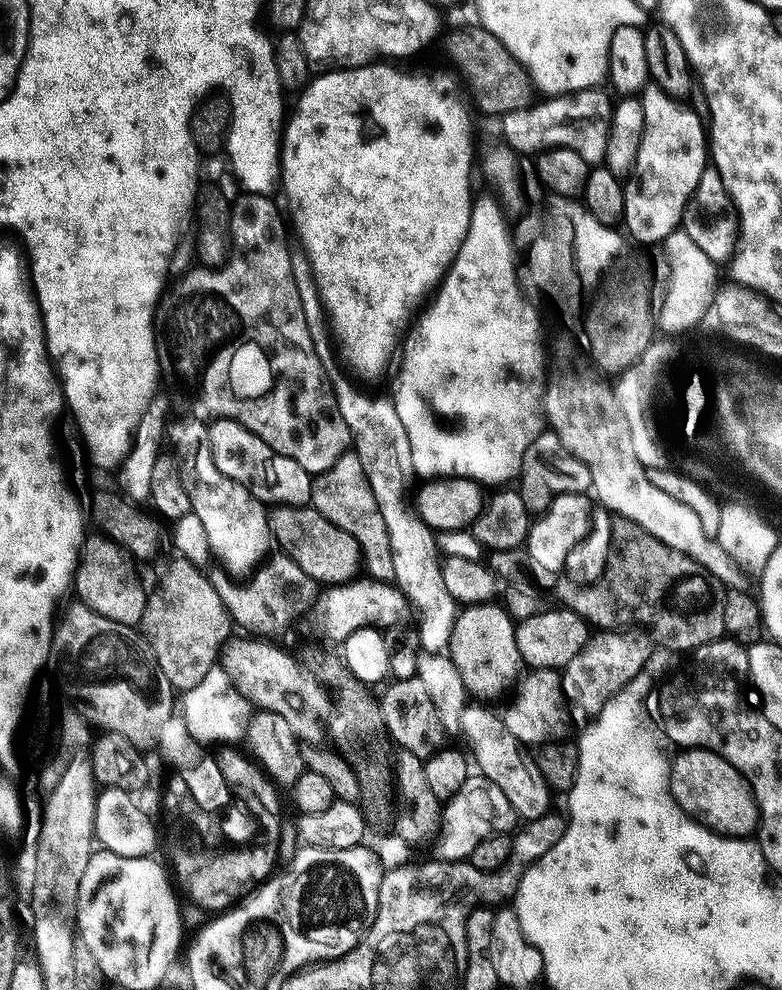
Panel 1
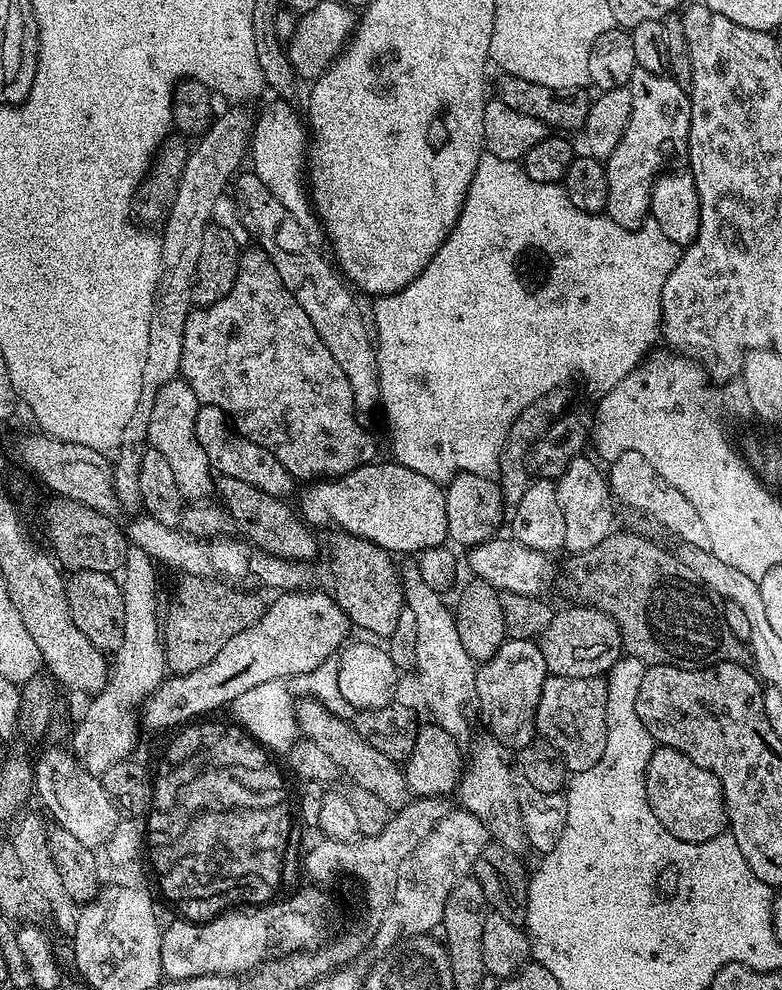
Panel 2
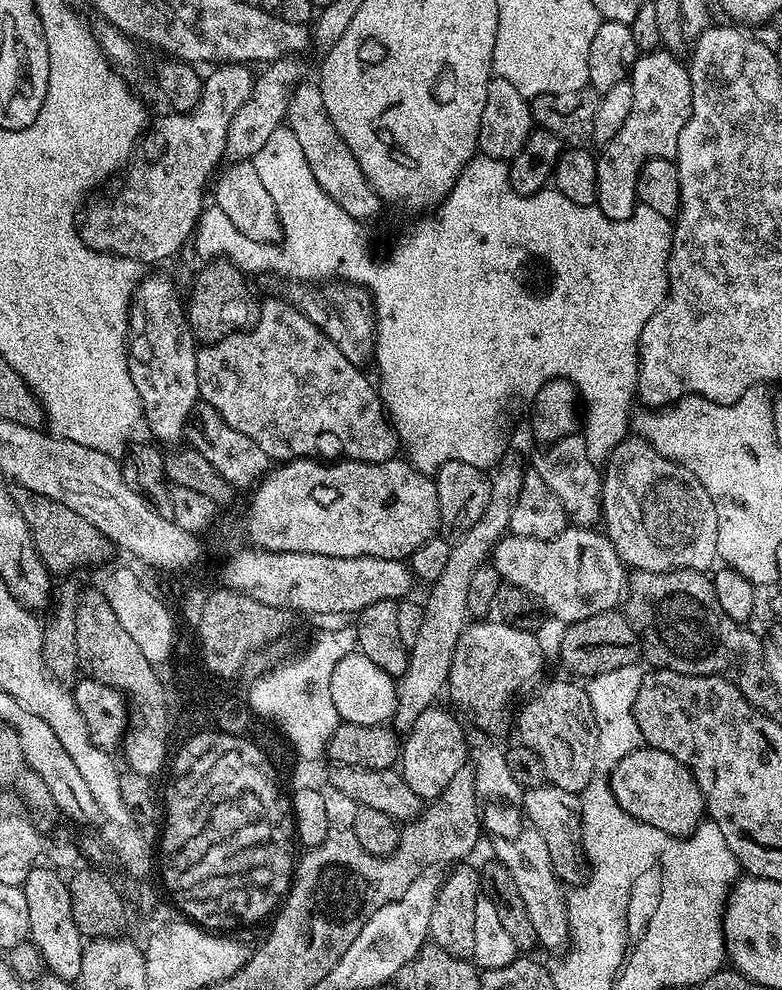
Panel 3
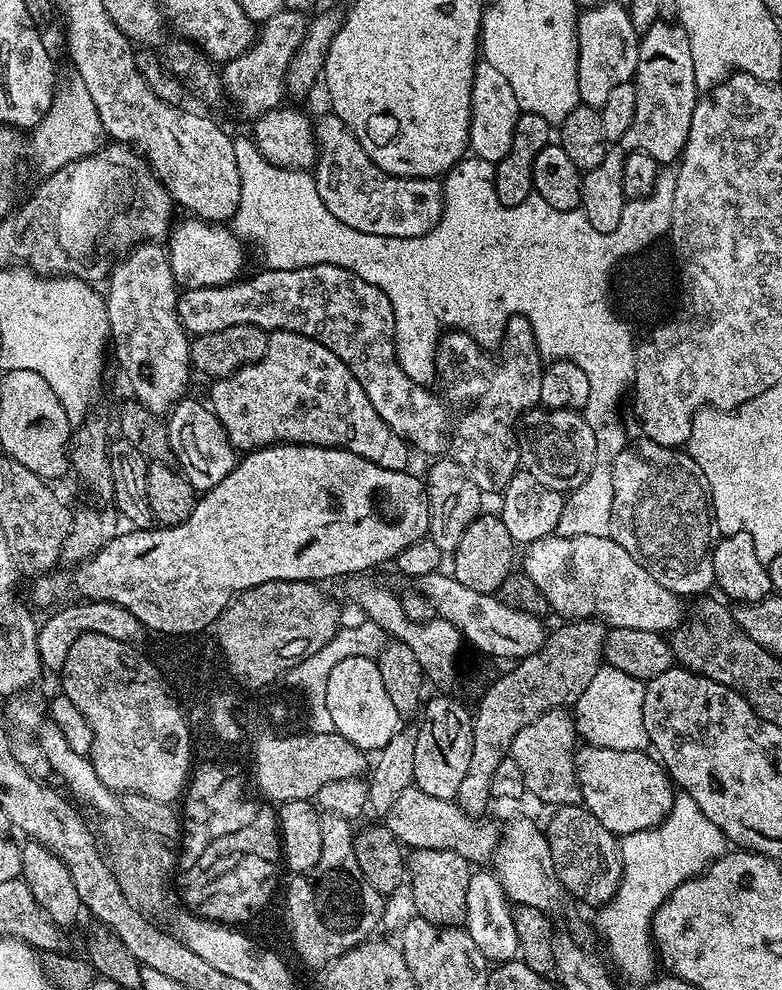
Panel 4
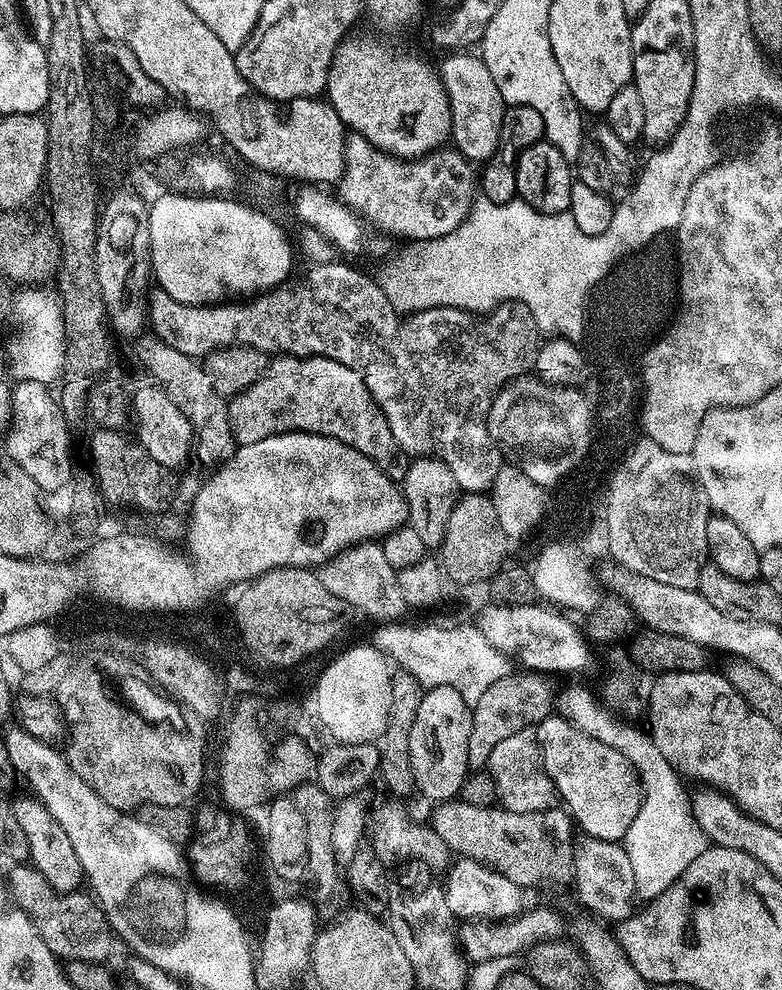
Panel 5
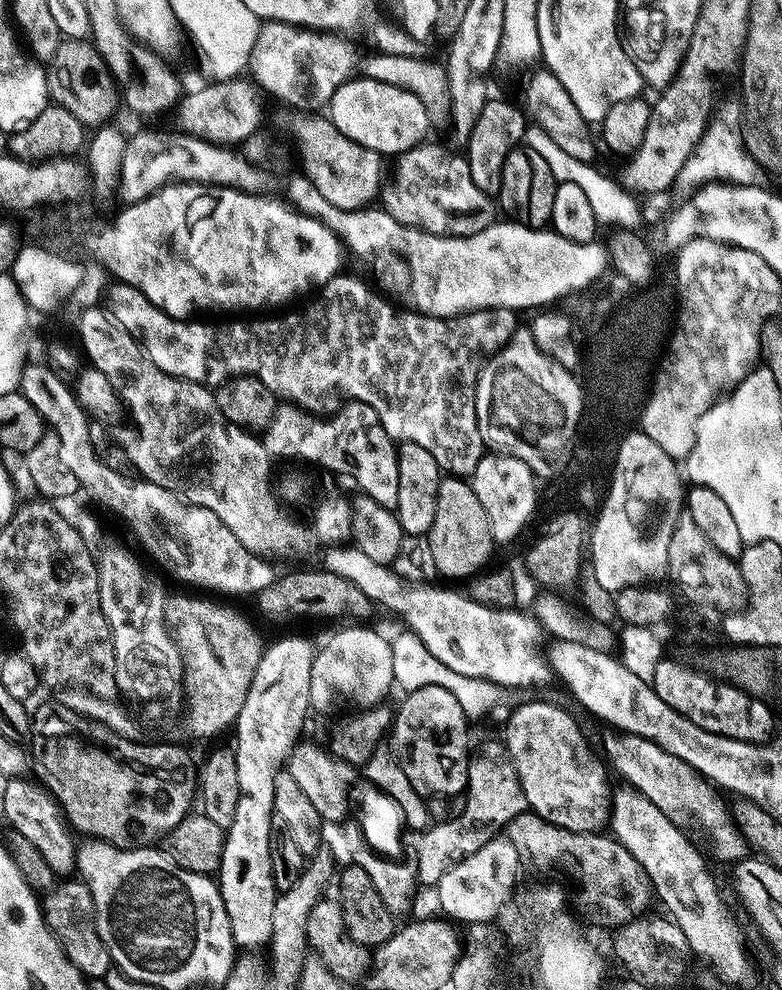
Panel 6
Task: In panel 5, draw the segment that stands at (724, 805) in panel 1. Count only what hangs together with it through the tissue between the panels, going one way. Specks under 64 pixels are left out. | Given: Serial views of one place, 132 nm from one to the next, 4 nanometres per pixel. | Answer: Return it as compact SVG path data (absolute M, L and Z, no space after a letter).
M549 718L538 725L540 759L556 784L556 795L573 821L593 840L623 841L638 807L636 772L619 753L581 735L566 720Z

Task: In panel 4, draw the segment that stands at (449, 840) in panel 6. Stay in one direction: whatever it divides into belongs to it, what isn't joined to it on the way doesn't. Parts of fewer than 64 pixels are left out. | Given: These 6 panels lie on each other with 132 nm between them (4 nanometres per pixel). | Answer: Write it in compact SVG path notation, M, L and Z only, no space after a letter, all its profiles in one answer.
M550 708L534 718L512 739L510 757L517 763L525 789L551 806L580 804L580 789L576 783L574 749L578 733L571 715L564 708Z

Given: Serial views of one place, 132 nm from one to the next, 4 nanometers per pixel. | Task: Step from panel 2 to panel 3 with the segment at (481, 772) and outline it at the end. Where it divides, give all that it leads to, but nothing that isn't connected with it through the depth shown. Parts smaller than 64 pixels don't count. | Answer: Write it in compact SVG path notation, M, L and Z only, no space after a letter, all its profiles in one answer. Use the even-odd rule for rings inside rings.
M528 830L522 838L514 840L497 839L495 859L510 870L510 878L518 885L518 894L522 894L522 902L526 902L526 914L530 914L530 922L534 925L537 945L542 949L559 953L570 944L568 931L568 906L565 897L560 897L561 881L558 879L552 859L548 853L546 842ZM528 832L528 833L527 833ZM560 948L560 949L559 949Z

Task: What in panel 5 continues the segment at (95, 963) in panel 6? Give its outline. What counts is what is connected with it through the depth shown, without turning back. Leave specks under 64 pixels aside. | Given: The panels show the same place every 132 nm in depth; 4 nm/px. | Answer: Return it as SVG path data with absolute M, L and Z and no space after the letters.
M27 863L9 867L6 883L11 899L19 911L25 912L36 925L38 934L46 946L61 961L105 963L112 952L114 933L104 916L104 911L87 891L59 892L38 874L38 870Z

